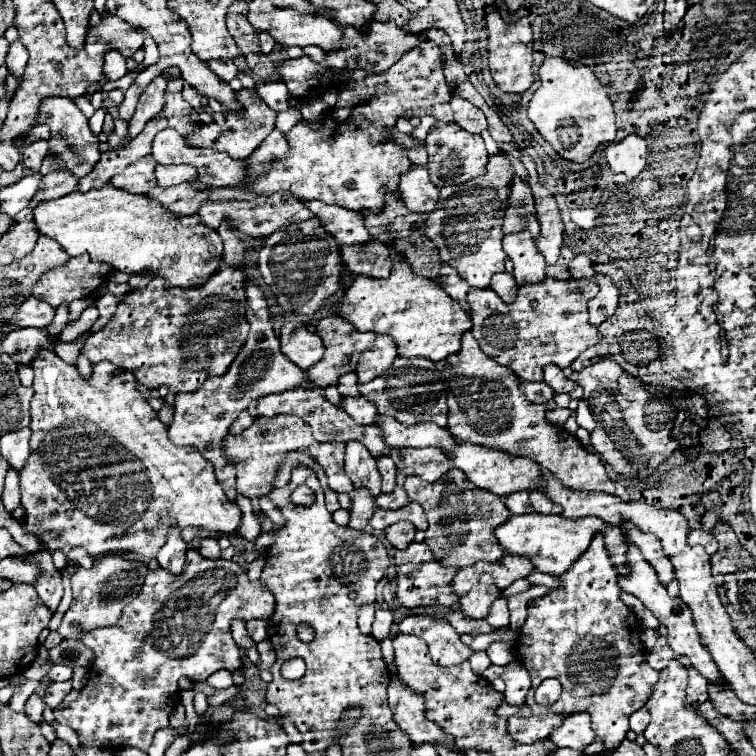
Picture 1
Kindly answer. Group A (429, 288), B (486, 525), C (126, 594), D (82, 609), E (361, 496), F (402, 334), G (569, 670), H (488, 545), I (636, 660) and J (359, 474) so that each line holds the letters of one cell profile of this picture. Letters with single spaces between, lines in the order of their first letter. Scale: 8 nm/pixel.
A F
B H
C D
E
G I
J

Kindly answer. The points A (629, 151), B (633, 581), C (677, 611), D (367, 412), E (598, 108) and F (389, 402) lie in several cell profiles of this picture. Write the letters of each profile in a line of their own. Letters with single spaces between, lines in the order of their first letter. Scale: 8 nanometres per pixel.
A
B C
D
E
F

